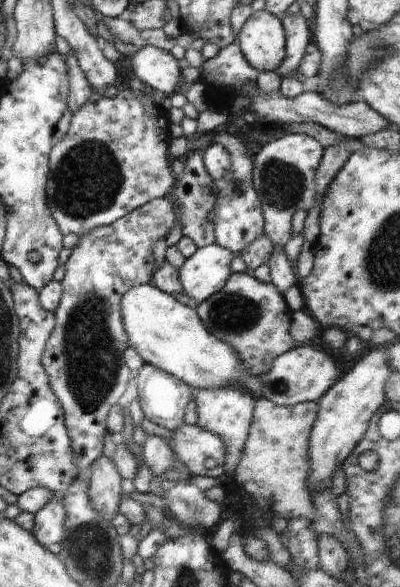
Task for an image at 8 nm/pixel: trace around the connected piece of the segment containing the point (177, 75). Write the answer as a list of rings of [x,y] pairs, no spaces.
[[[152,45],[139,48],[131,58],[133,71],[145,86],[166,95],[173,95],[183,87],[179,61],[168,50]]]

